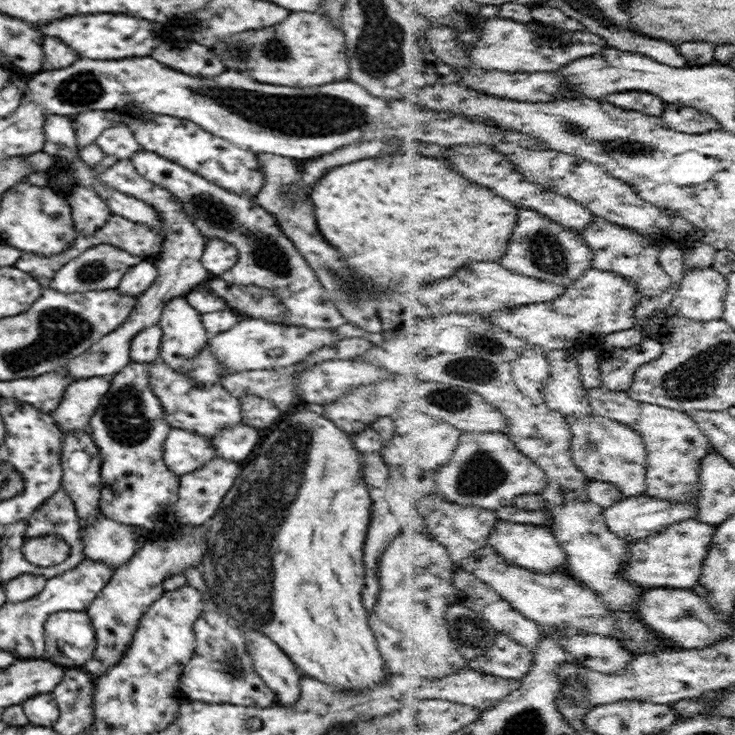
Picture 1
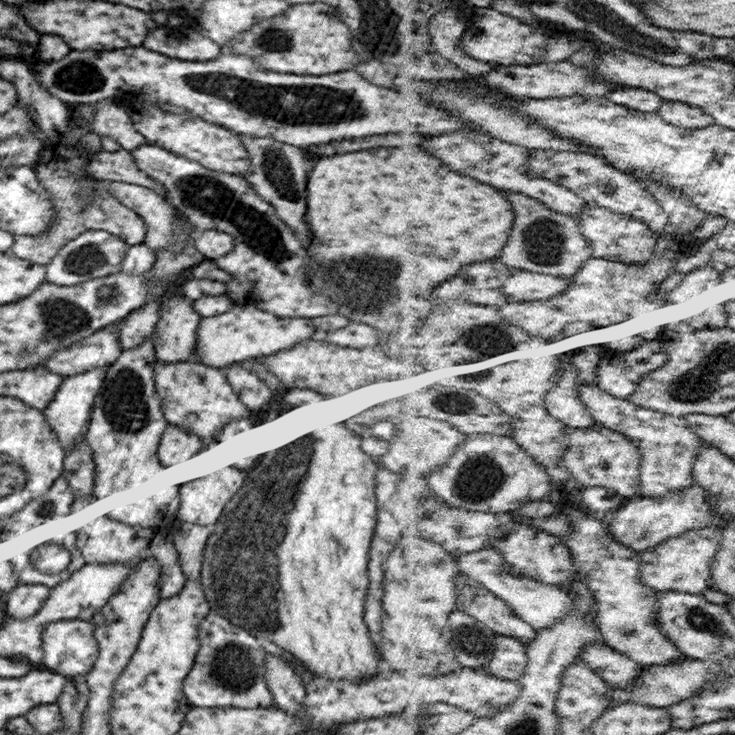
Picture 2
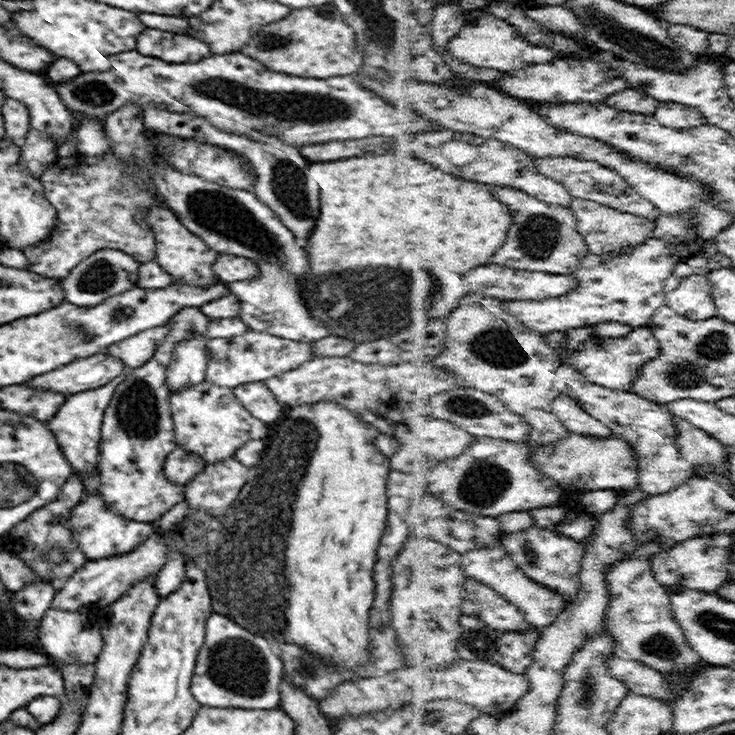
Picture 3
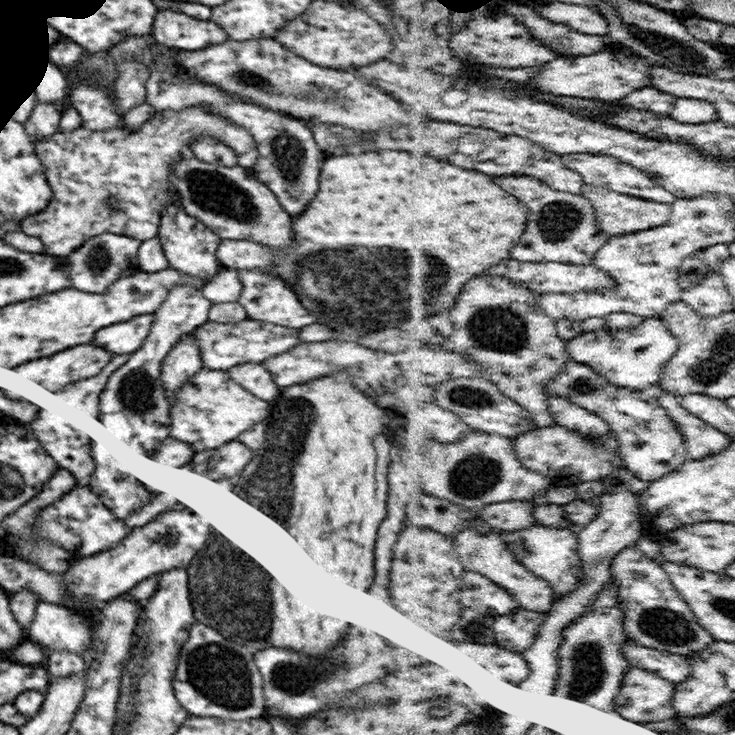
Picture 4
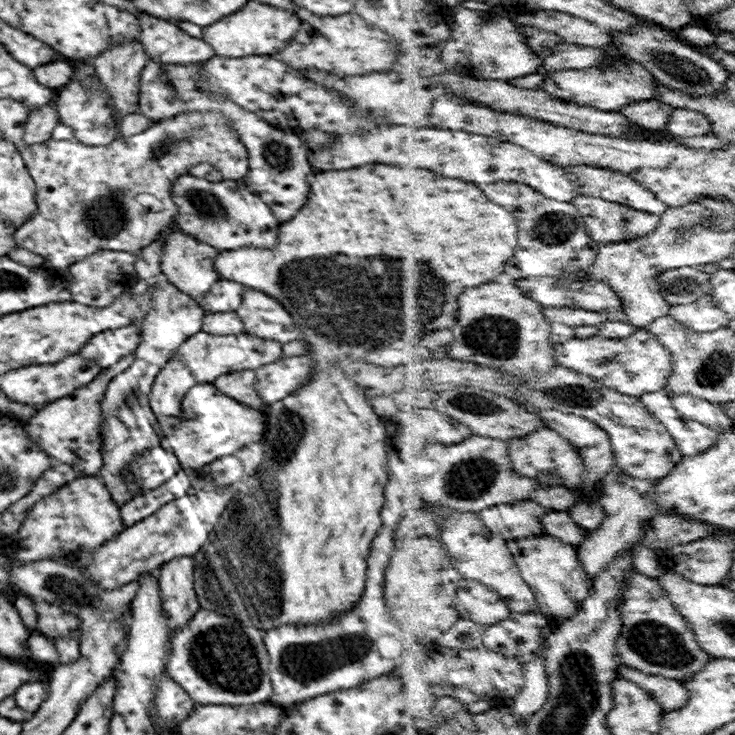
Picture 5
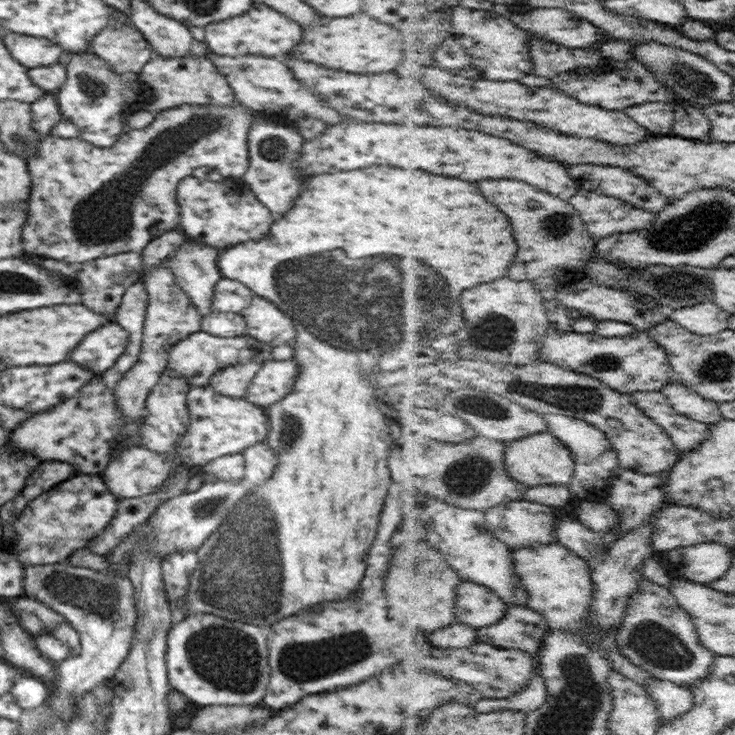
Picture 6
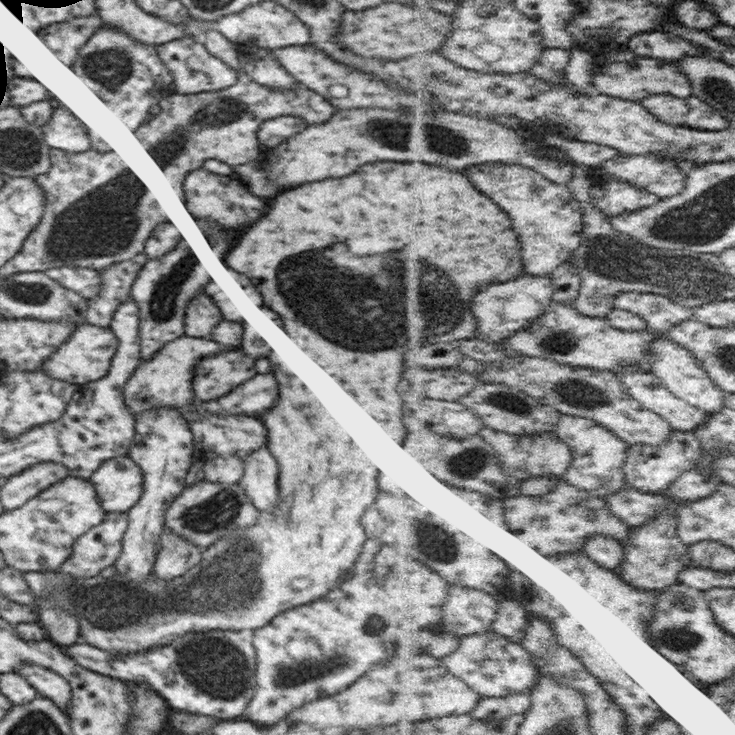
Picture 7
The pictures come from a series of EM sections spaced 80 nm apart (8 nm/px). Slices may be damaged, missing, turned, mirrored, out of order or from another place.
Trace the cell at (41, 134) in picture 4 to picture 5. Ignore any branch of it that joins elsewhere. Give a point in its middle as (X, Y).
(42, 121)

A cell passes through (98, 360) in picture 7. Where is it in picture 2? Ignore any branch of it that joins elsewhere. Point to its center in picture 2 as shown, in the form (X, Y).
(135, 329)

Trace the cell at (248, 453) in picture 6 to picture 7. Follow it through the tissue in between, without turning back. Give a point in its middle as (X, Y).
(260, 472)

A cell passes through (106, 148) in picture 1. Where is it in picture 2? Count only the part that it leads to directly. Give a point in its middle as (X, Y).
(112, 120)

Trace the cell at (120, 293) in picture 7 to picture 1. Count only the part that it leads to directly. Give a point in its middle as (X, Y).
(100, 269)

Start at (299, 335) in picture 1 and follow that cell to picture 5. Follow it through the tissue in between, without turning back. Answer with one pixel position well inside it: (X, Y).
(208, 357)

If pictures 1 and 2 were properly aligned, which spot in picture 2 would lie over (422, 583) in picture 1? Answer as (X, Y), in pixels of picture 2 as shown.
(424, 588)

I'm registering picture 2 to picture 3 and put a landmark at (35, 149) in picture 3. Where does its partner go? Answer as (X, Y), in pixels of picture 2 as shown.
(23, 133)

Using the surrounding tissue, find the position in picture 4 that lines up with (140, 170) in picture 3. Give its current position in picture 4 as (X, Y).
(141, 149)

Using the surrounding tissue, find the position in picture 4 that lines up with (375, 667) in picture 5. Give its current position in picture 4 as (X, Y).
(367, 680)

